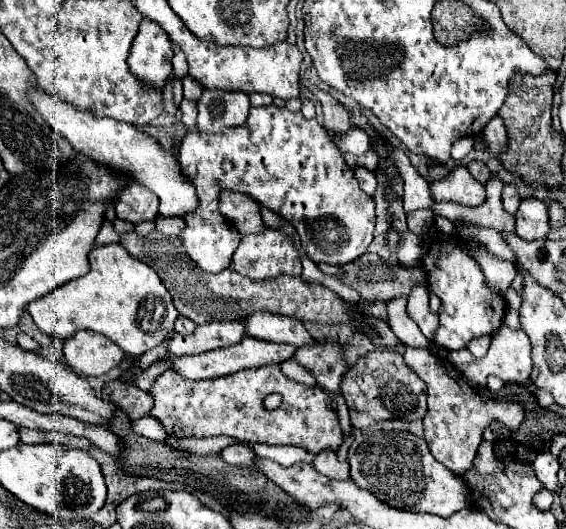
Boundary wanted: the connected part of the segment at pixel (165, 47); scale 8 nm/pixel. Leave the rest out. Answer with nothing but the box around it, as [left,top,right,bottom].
[129,20,173,88]

